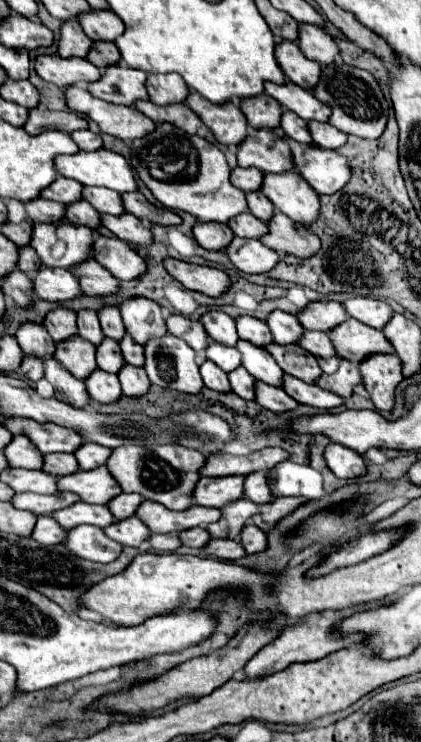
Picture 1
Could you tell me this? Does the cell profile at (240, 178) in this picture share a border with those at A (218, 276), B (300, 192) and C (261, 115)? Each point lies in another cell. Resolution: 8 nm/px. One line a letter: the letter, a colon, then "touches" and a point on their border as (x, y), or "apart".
A: apart
B: touches (262, 181)
C: apart

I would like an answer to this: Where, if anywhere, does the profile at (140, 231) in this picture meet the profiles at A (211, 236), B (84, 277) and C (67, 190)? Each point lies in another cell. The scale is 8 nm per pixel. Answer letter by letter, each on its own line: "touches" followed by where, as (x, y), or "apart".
A: apart
B: apart
C: apart

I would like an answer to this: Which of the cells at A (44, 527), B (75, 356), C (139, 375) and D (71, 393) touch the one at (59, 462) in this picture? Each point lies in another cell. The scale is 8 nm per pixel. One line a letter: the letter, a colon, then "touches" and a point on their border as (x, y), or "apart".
A: apart
B: apart
C: apart
D: apart

